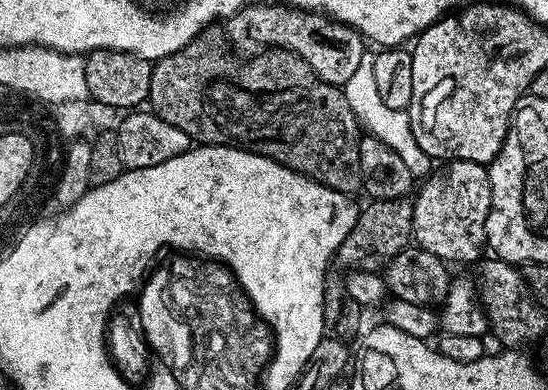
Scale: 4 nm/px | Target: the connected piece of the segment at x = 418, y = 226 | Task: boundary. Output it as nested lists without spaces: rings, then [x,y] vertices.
[[[452,159],[431,170],[422,188],[417,188],[412,202],[412,236],[417,246],[445,259],[447,264],[474,263],[483,258],[486,247],[486,222],[492,201],[490,172],[481,163]]]

